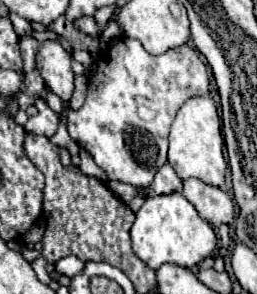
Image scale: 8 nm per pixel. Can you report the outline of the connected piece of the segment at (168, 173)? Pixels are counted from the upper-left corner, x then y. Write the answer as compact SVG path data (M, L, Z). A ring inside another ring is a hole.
M164 163L154 181L150 183L150 189L156 193L156 195L168 195L168 193L174 193L174 191L182 191L182 179L176 175L176 171L172 169L170 163Z

